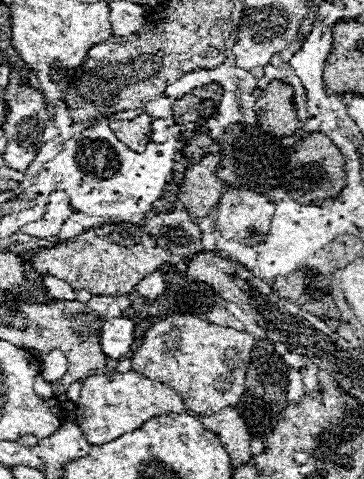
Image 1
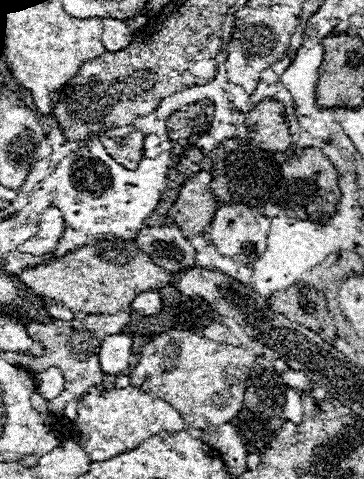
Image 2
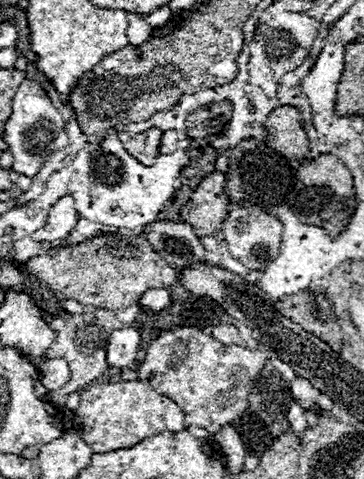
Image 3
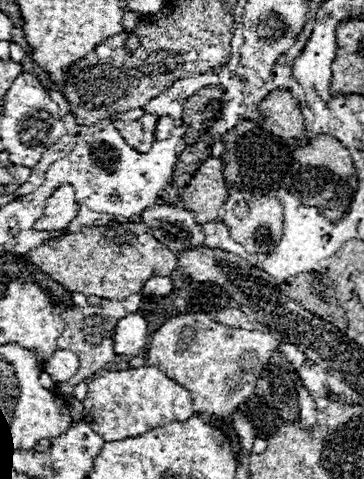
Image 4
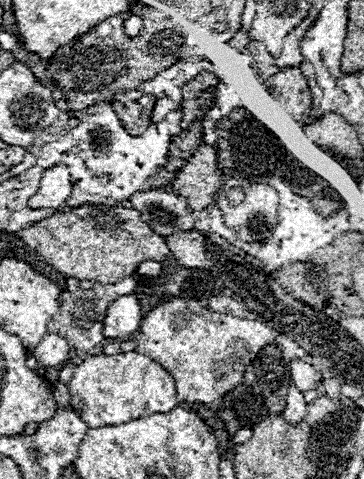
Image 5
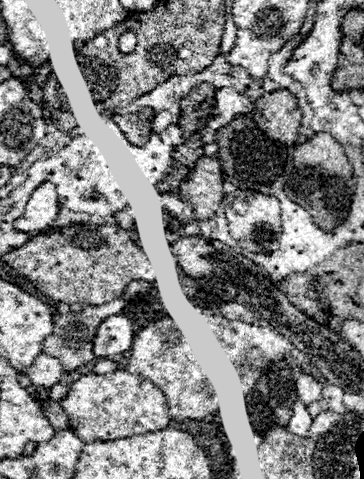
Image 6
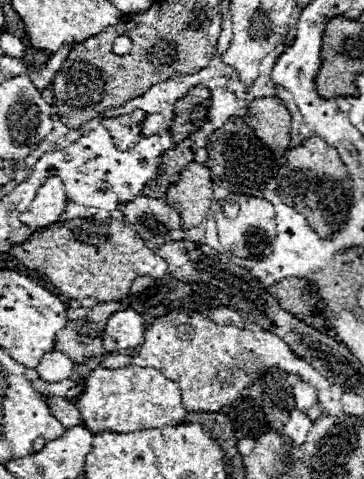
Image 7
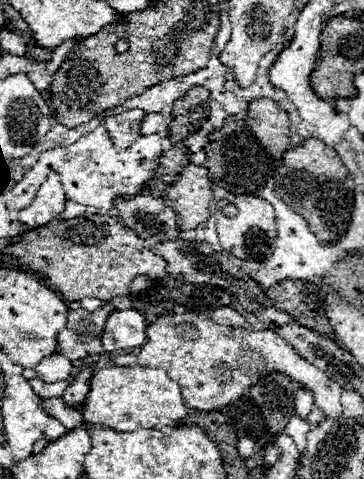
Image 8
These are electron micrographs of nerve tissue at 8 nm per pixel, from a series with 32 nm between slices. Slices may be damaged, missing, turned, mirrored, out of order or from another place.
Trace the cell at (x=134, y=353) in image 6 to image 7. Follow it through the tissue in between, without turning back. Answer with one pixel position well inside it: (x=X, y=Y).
(x=213, y=365)

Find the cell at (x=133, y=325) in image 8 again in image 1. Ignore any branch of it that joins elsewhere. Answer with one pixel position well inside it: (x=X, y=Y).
(x=117, y=339)

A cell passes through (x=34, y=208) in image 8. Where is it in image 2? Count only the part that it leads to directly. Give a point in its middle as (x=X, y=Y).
(x=52, y=227)

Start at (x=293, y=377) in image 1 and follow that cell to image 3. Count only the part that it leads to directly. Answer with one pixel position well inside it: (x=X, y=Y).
(x=296, y=416)

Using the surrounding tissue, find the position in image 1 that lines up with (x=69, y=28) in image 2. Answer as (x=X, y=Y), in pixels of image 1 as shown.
(x=77, y=10)

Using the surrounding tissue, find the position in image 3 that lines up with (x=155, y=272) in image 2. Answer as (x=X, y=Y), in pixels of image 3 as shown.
(x=165, y=269)

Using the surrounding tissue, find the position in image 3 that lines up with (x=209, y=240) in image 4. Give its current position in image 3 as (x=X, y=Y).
(x=207, y=256)

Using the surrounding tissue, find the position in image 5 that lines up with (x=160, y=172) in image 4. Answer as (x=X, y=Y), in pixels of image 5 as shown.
(x=154, y=157)

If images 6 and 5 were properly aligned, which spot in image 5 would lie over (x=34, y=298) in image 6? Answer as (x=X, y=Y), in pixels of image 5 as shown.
(x=46, y=276)

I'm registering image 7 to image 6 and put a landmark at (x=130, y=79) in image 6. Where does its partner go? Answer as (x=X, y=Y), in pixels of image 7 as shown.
(x=124, y=82)

